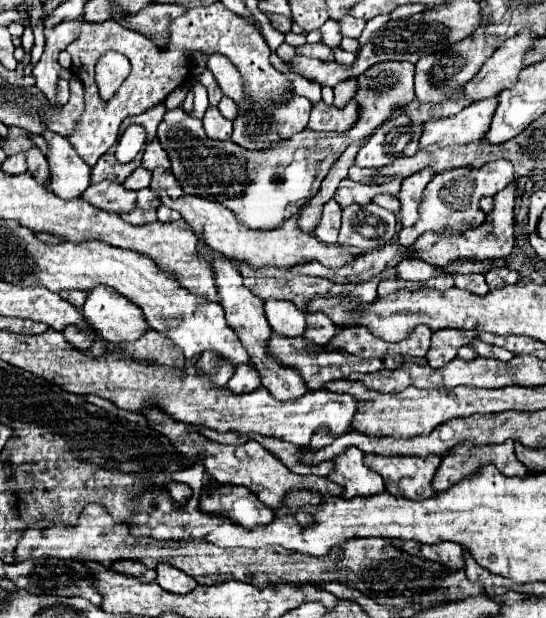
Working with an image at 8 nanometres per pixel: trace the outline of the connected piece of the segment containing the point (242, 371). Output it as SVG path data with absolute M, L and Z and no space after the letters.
M249 364L237 366L235 374L227 382L227 390L231 390L233 394L247 394L257 390L259 386L261 386L261 378L257 376L255 368L249 368Z

